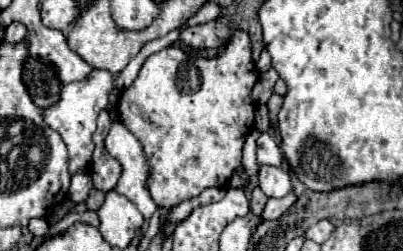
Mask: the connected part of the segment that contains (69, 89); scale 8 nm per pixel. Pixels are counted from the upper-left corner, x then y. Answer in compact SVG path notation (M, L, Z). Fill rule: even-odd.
M92 68L92 72L88 74L88 80L70 82L70 84L62 86L62 98L58 100L58 104L44 110L46 124L50 124L50 128L58 130L68 146L70 174L76 174L78 170L86 168L92 160L92 150L94 150L92 134L96 130L96 118L98 118L100 110L104 110L108 106L108 94L112 88L114 88L114 76L108 70Z

